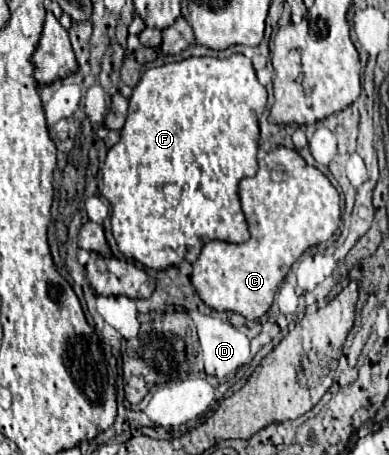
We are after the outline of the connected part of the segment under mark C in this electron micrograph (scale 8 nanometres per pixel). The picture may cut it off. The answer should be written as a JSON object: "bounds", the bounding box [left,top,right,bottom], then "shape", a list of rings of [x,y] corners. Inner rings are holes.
{"bounds":[192,146,340,320],"shape":[[[284,146],[270,150],[262,160],[256,176],[240,182],[242,211],[250,228],[250,240],[244,244],[208,242],[198,260],[192,264],[192,284],[206,306],[214,310],[230,310],[242,314],[246,320],[258,320],[272,306],[278,284],[288,274],[290,266],[312,246],[326,242],[334,236],[340,224],[340,196],[330,180],[314,166],[308,166],[296,150]]]}

